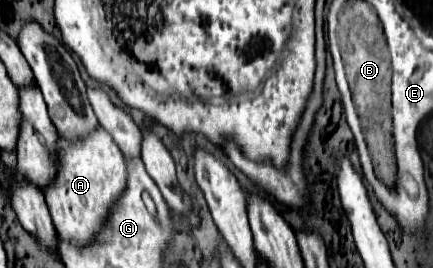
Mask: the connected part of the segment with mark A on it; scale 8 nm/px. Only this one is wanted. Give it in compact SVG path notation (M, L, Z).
M99 124L81 138L69 140L61 132L57 134L55 176L43 188L53 224L61 238L73 244L85 244L105 222L107 210L113 200L123 192L127 180L125 162L119 146L111 134Z

